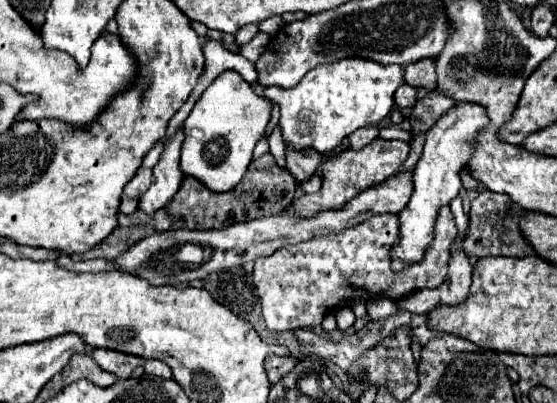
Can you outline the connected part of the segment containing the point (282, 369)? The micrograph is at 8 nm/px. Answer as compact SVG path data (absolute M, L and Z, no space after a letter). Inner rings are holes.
M268 356L266 358L266 372L270 376L270 382L272 384L280 382L294 368L294 364L298 364L298 360L292 356Z

